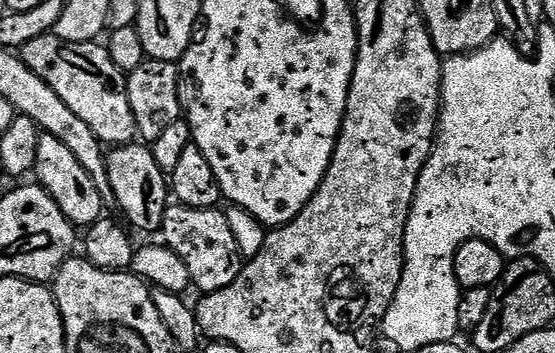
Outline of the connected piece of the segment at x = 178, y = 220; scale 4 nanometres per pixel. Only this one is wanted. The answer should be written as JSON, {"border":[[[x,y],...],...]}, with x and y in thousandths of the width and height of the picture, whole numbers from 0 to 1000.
{"border":[[[321,572],[310,575],[294,609],[290,680],[323,722],[326,742],[333,742],[346,807],[353,819],[359,813],[360,830],[405,822],[405,810],[427,788],[434,728],[427,674],[420,674],[420,652],[413,652],[407,598],[395,589],[342,589]]]}

